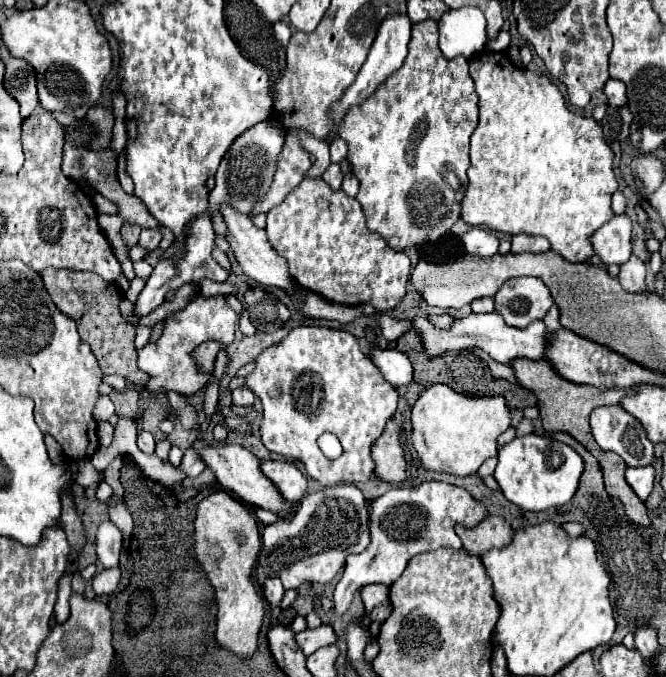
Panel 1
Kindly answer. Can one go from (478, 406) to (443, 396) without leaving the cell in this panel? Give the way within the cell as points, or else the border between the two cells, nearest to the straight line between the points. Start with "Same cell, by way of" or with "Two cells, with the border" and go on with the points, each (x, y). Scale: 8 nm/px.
Same cell, by way of (460, 405)

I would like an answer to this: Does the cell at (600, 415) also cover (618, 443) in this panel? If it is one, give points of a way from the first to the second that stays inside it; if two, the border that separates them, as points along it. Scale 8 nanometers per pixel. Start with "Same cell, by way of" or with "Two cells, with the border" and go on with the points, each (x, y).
Same cell, by way of (613, 442)

